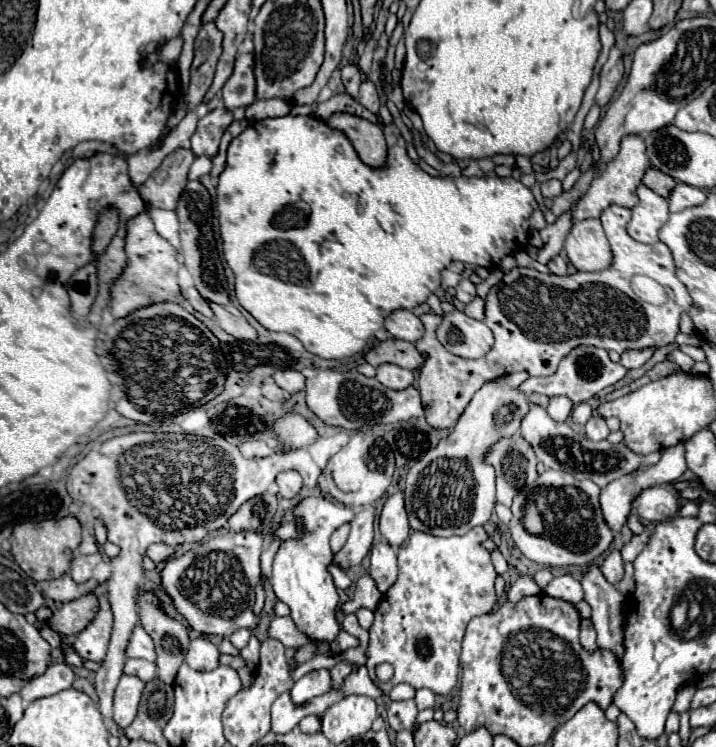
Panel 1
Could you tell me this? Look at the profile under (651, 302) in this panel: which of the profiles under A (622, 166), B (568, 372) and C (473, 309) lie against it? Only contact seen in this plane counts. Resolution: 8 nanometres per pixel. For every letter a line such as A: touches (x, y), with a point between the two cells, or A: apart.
A: touches (615, 203)
B: touches (566, 355)
C: touches (484, 309)

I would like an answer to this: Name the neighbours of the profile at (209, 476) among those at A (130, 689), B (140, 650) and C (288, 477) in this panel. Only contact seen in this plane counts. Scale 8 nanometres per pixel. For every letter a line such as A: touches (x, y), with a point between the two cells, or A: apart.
A: touches (113, 697)
B: touches (128, 642)
C: touches (293, 469)

